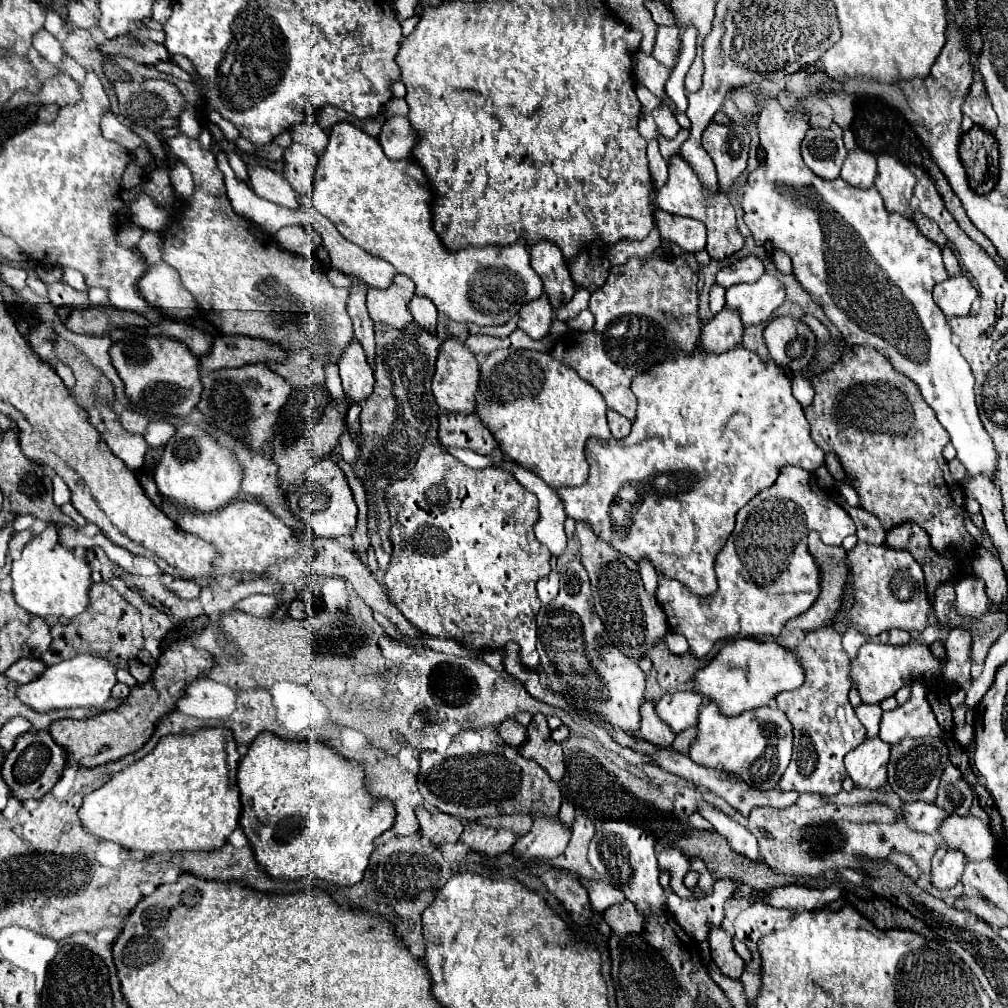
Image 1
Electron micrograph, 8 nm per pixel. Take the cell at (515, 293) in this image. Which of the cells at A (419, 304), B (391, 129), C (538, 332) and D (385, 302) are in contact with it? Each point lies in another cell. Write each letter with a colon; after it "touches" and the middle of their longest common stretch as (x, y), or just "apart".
A: touches (429, 300)
B: touches (387, 156)
C: touches (529, 301)
D: touches (409, 278)

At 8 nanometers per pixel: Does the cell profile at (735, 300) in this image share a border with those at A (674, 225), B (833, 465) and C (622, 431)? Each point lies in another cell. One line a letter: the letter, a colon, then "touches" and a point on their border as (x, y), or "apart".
A: apart
B: apart
C: apart

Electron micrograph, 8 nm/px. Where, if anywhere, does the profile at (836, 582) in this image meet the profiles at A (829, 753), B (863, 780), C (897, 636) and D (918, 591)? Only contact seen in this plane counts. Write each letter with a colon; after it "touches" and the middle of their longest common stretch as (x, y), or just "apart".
A: touches (818, 627)
B: apart
C: apart
D: touches (846, 566)

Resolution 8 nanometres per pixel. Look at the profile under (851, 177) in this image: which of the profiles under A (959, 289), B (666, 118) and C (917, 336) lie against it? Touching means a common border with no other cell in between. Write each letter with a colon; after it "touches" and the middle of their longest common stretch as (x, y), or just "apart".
A: apart
B: apart
C: touches (854, 186)

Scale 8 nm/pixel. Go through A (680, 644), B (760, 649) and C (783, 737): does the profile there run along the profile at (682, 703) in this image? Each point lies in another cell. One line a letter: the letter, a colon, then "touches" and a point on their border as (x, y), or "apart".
A: apart
B: touches (697, 692)
C: touches (698, 714)

